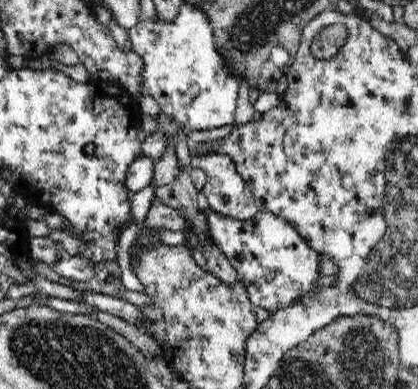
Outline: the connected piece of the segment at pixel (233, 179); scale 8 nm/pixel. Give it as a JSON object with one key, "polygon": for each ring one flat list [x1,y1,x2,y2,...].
{"polygon":[[221,154,203,155,196,163,206,174,201,196,214,213,245,221,258,212,253,194,229,157]]}

